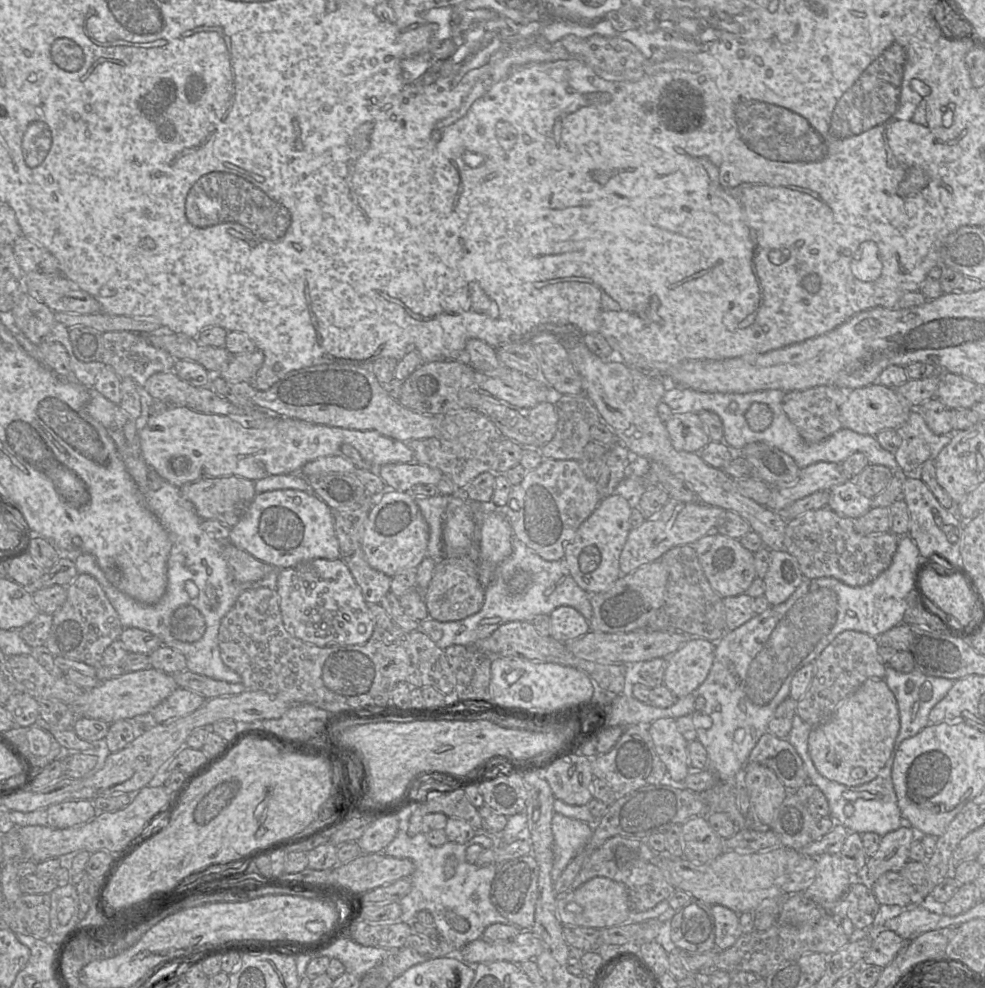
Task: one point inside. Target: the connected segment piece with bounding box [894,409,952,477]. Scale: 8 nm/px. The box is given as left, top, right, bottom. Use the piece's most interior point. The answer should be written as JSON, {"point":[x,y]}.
{"point":[919,444]}

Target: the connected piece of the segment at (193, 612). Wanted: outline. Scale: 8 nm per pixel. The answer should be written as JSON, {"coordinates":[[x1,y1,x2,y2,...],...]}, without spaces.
{"coordinates":[[192,605,175,610,171,618,171,634,179,641,193,643,202,638,206,621,201,612]]}

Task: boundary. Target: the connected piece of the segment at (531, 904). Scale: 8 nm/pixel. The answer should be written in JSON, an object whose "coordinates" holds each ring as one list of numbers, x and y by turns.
{"coordinates":[[532,854,498,864,492,881,490,900,497,911,520,930,531,930,534,924,535,906,538,897,539,866]]}

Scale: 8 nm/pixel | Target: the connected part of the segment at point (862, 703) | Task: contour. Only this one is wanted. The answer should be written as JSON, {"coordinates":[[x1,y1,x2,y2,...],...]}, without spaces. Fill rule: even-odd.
{"coordinates":[[869,678,867,679,858,689,856,689,847,698,841,701,833,713,822,723,814,726,809,734,808,738,808,752,814,763,816,770,825,778,835,781,837,783,846,785,848,787,858,786,870,782,878,775,879,771,885,766,887,760,890,757,891,751,894,747,895,740,900,730,900,718,899,710,896,698,892,691,889,689,887,683,881,678],[854,768,861,768,865,770,864,775,861,778,853,778,851,776,851,771]]}

